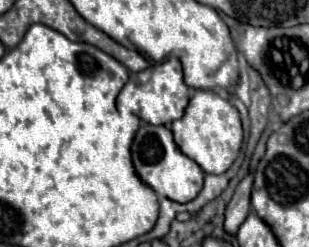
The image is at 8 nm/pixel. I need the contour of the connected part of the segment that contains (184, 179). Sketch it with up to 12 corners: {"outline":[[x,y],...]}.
{"outline":[[140,125],[132,143],[136,173],[178,203],[192,201],[204,171],[172,131]]}

